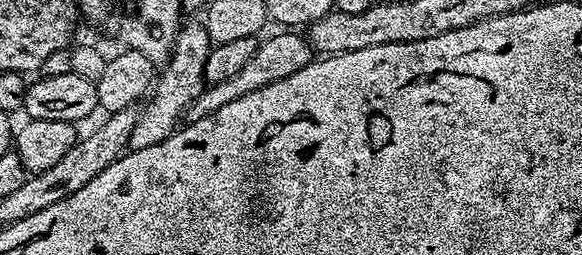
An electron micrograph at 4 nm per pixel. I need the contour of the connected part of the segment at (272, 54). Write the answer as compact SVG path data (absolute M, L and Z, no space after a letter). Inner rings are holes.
M297 31L280 32L267 41L265 39L260 42L257 53L244 66L241 73L237 73L237 77L233 77L229 81L210 84L210 87L205 89L201 97L187 110L186 122L192 123L203 119L206 115L215 115L217 109L221 109L221 105L229 105L229 101L237 101L237 97L245 97L245 93L256 92L257 89L263 89L275 81L285 80L286 77L293 76L314 60L314 47L304 34Z

